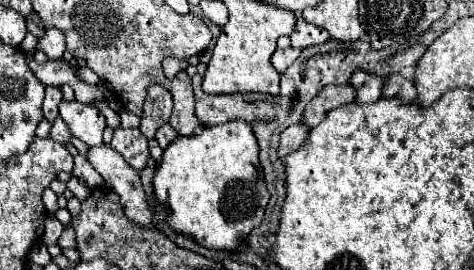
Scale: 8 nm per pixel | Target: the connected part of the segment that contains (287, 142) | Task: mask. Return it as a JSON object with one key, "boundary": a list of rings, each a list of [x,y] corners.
{"boundary":[[[301,123],[287,127],[287,129],[281,133],[279,147],[277,147],[277,155],[279,155],[279,157],[285,157],[285,155],[289,155],[291,151],[299,149],[307,135],[309,135],[309,129],[305,129],[305,125],[301,127]]]}

